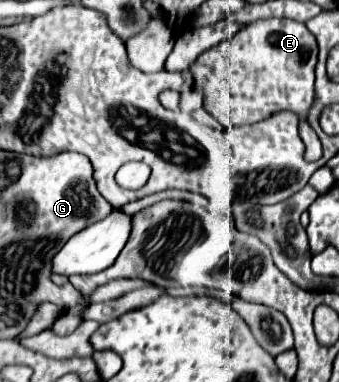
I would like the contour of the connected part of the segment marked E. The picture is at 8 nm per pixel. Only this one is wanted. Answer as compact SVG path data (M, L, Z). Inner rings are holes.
M275 17L247 23L231 39L203 51L189 71L205 93L205 109L223 127L257 123L281 109L297 113L299 133L306 147L304 158L313 162L323 155L318 136L307 125L307 109L315 101L315 63L317 41L305 23Z

